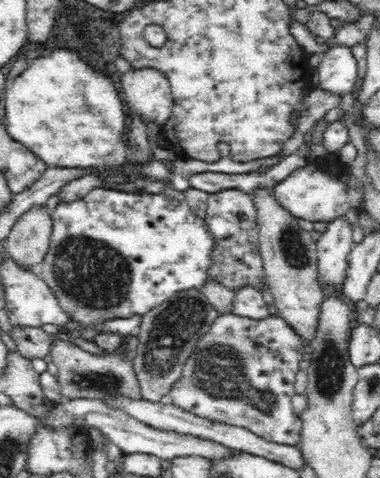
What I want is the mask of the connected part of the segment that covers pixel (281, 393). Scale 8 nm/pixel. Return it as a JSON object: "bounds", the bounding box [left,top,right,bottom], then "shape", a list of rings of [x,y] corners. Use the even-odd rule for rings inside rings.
{"bounds":[168,312,307,446],"shape":[[[232,312],[218,315],[214,324],[210,326],[208,332],[206,332],[200,342],[197,343],[194,352],[192,352],[188,361],[184,364],[182,375],[172,384],[173,386],[172,389],[170,389],[168,401],[172,405],[178,406],[187,412],[192,412],[204,419],[211,420],[212,423],[222,423],[227,426],[246,428],[246,430],[256,433],[258,436],[264,438],[264,440],[272,441],[276,444],[297,446],[301,440],[302,421],[301,417],[298,417],[292,409],[292,397],[296,394],[294,381],[296,373],[303,367],[304,348],[306,344],[307,343],[295,335],[294,330],[288,327],[287,322],[281,316],[276,317],[275,315],[269,314],[266,317],[256,320],[254,318],[235,315]]]}

